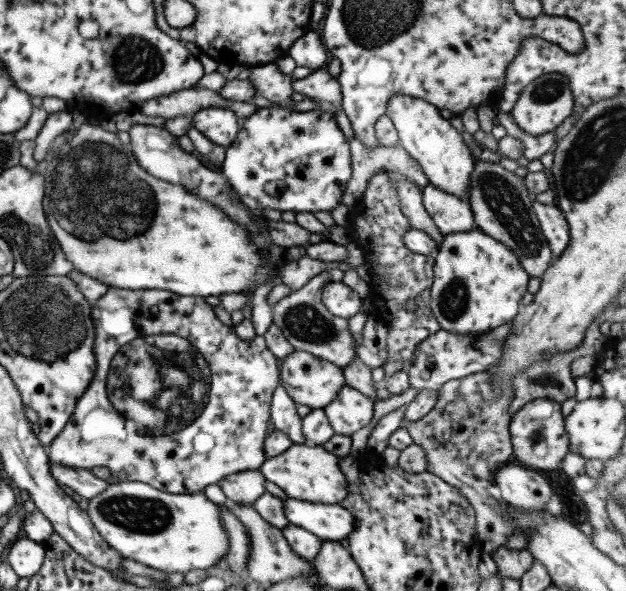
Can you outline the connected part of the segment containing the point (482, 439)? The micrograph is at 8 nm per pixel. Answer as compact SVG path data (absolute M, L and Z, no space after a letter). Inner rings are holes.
M478 372L444 382L444 385L437 391L436 402L432 409L419 420L413 422L403 421L402 428L408 431L412 443L422 447L426 453L426 468L424 470L438 476L446 485L455 489L466 502L474 508L474 520L476 534L474 538L481 545L483 554L490 554L496 546L505 545L506 538L516 534L516 523L502 511L500 502L492 498L488 488L492 486L494 472L507 462L512 460L511 442L507 426L510 418L507 411L509 402L512 401L512 386L500 385L493 380L493 372Z

